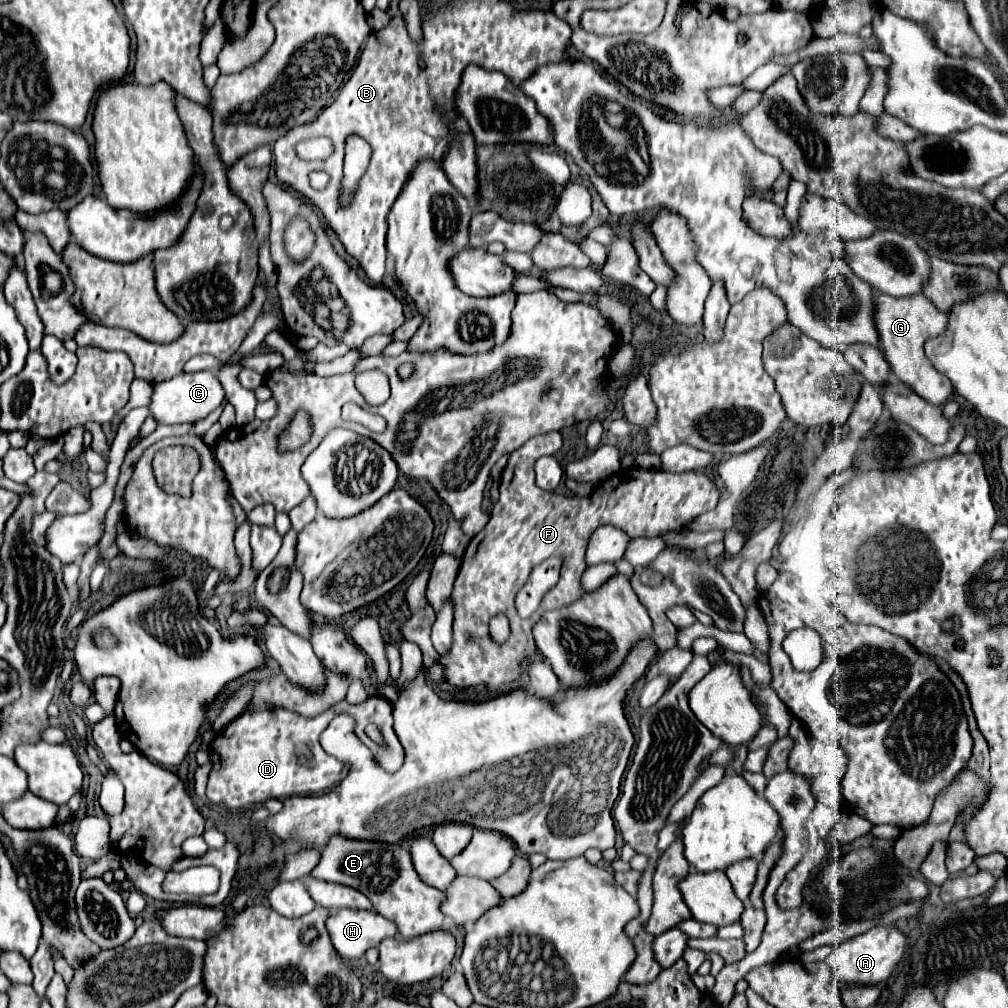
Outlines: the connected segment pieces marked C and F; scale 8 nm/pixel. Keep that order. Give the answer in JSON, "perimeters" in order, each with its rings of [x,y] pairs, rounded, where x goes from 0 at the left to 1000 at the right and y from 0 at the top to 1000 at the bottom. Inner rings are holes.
{"perimeters":[[[[197,368],[197,370],[178,370],[176,374],[156,380],[152,394],[150,394],[150,412],[162,420],[191,420],[197,416],[203,416],[209,408],[213,408],[223,396],[221,382],[217,380],[213,368]]],[[[549,428],[525,436],[505,451],[495,481],[497,493],[489,503],[489,515],[485,515],[481,525],[467,535],[461,547],[449,584],[449,642],[436,654],[441,660],[441,674],[451,682],[483,678],[493,684],[515,672],[515,658],[533,646],[527,630],[529,618],[535,616],[539,606],[561,602],[578,590],[574,572],[582,563],[578,549],[586,527],[596,521],[610,521],[624,533],[652,533],[658,527],[676,525],[680,517],[707,505],[713,497],[713,485],[699,469],[662,469],[636,463],[612,467],[596,477],[584,493],[551,491],[531,481],[529,461],[535,453],[549,451],[555,445],[557,430]],[[545,553],[559,555],[555,578],[539,590],[535,604],[525,614],[517,614],[511,606],[511,590],[523,578],[529,563]],[[491,608],[501,608],[507,618],[507,630],[499,640],[485,634],[483,616]]]]}

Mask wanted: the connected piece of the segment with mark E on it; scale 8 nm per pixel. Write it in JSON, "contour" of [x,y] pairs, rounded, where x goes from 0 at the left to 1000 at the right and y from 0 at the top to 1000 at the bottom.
{"contour":[[[332,826],[320,840],[318,852],[307,868],[311,872],[344,878],[358,884],[370,896],[376,908],[394,918],[398,932],[410,932],[414,928],[439,920],[439,906],[436,904],[439,884],[426,880],[416,872],[410,862],[406,844],[400,842],[396,836],[346,832]]]}

